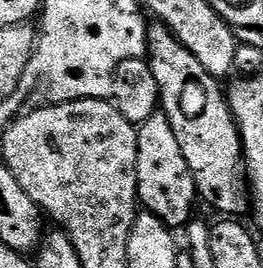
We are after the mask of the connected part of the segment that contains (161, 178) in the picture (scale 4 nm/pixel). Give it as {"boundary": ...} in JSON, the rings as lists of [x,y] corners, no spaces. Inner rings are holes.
{"boundary":[[[160,110],[153,114],[153,118],[138,125],[138,129],[137,194],[140,205],[157,218],[161,218],[167,228],[186,229],[196,215],[195,204],[197,205],[199,191],[193,178],[193,170],[189,170],[189,162],[185,162],[185,153],[173,134],[173,126],[169,126],[169,118],[165,118],[165,114]]]}

